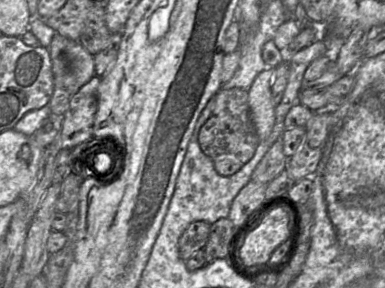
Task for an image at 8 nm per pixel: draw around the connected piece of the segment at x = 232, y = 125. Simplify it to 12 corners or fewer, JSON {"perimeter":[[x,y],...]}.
{"perimeter":[[221,88],[198,134],[213,160],[242,165],[260,139],[248,90]]}

